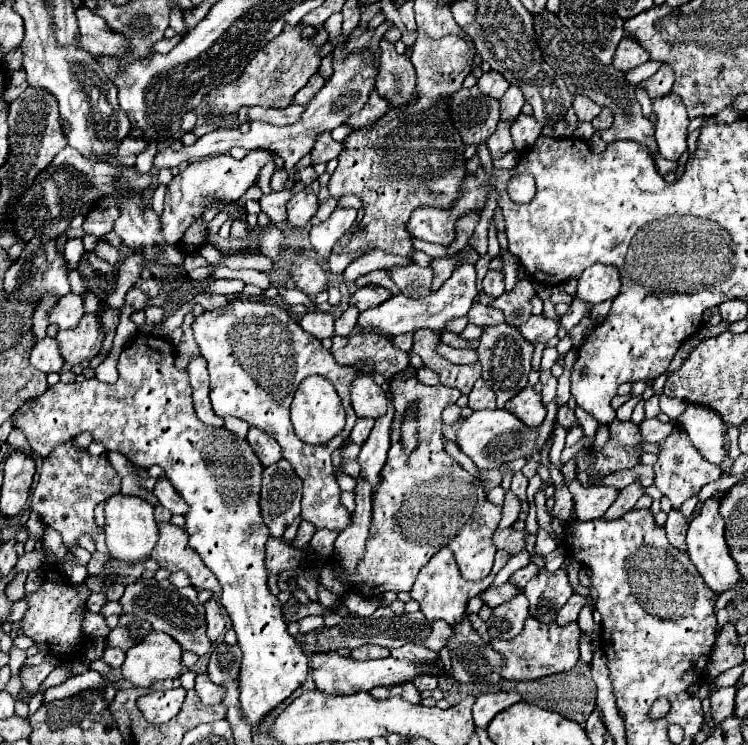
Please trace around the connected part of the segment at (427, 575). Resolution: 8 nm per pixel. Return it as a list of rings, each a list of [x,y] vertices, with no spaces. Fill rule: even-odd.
[[[440,548],[430,558],[430,562],[420,570],[420,574],[418,574],[418,578],[416,578],[416,582],[414,582],[412,590],[410,590],[410,596],[420,604],[420,610],[428,620],[446,620],[448,624],[458,624],[466,614],[468,600],[472,596],[476,596],[476,594],[482,594],[486,588],[490,588],[494,576],[504,568],[504,564],[508,560],[510,560],[510,554],[506,550],[498,550],[492,572],[480,582],[468,582],[468,580],[464,580],[460,576],[460,570],[458,570],[458,564],[456,564],[456,560],[452,556],[452,550]]]

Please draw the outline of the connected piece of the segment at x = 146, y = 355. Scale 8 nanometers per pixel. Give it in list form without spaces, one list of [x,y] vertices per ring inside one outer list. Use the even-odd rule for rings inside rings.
[[[136,334],[130,342],[130,350],[122,350],[118,359],[118,380],[114,384],[104,384],[104,382],[98,381],[96,378],[85,379],[82,382],[74,382],[74,384],[60,384],[60,392],[58,392],[58,384],[56,386],[50,386],[40,398],[36,398],[36,406],[32,410],[28,410],[24,416],[16,418],[14,420],[14,426],[18,426],[32,450],[38,454],[38,456],[48,456],[48,452],[52,452],[52,448],[56,444],[64,444],[72,438],[76,438],[78,434],[82,432],[88,432],[92,434],[92,440],[94,442],[102,442],[106,446],[106,450],[116,450],[120,454],[124,454],[132,464],[136,464],[138,468],[144,468],[148,470],[150,466],[160,466],[164,470],[164,476],[172,482],[172,486],[176,488],[176,492],[184,498],[184,502],[188,504],[188,512],[186,512],[186,532],[190,534],[190,546],[200,554],[200,558],[204,560],[204,564],[216,574],[218,582],[222,584],[222,596],[220,596],[220,602],[222,606],[226,608],[230,620],[232,620],[232,626],[238,634],[238,646],[242,650],[242,664],[240,664],[240,704],[242,704],[242,710],[248,718],[248,722],[252,726],[256,726],[264,714],[268,714],[274,706],[278,706],[282,700],[286,700],[298,686],[302,686],[302,682],[306,680],[306,672],[308,672],[308,658],[306,654],[302,652],[302,648],[296,644],[296,640],[288,634],[286,630],[286,624],[282,620],[282,612],[280,612],[280,602],[276,596],[272,596],[270,588],[268,588],[268,570],[266,570],[266,564],[264,564],[264,544],[268,540],[268,526],[264,526],[264,520],[260,516],[260,484],[262,484],[262,474],[264,474],[264,466],[258,462],[258,456],[252,452],[250,444],[244,440],[244,438],[238,438],[234,432],[230,432],[228,428],[212,428],[212,426],[206,426],[198,416],[196,416],[196,410],[192,408],[192,388],[188,384],[188,372],[186,370],[178,370],[174,366],[174,346],[170,342],[166,342],[164,338],[158,338],[158,336],[152,336],[152,334]]]

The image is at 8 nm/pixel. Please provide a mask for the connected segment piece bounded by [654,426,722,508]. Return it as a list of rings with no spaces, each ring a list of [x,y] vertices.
[[[674,426],[672,434],[660,442],[658,462],[654,464],[654,484],[672,502],[672,508],[680,508],[686,498],[698,494],[702,486],[718,480],[720,476],[722,476],[722,468],[718,464],[708,462],[690,442],[686,430],[682,430],[680,426]]]

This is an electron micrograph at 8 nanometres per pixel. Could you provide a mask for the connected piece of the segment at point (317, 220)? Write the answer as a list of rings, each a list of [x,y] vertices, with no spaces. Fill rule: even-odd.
[[[332,197],[328,198],[326,202],[322,202],[316,214],[311,218],[310,224],[314,226],[324,222],[335,210],[337,204],[338,200]]]

